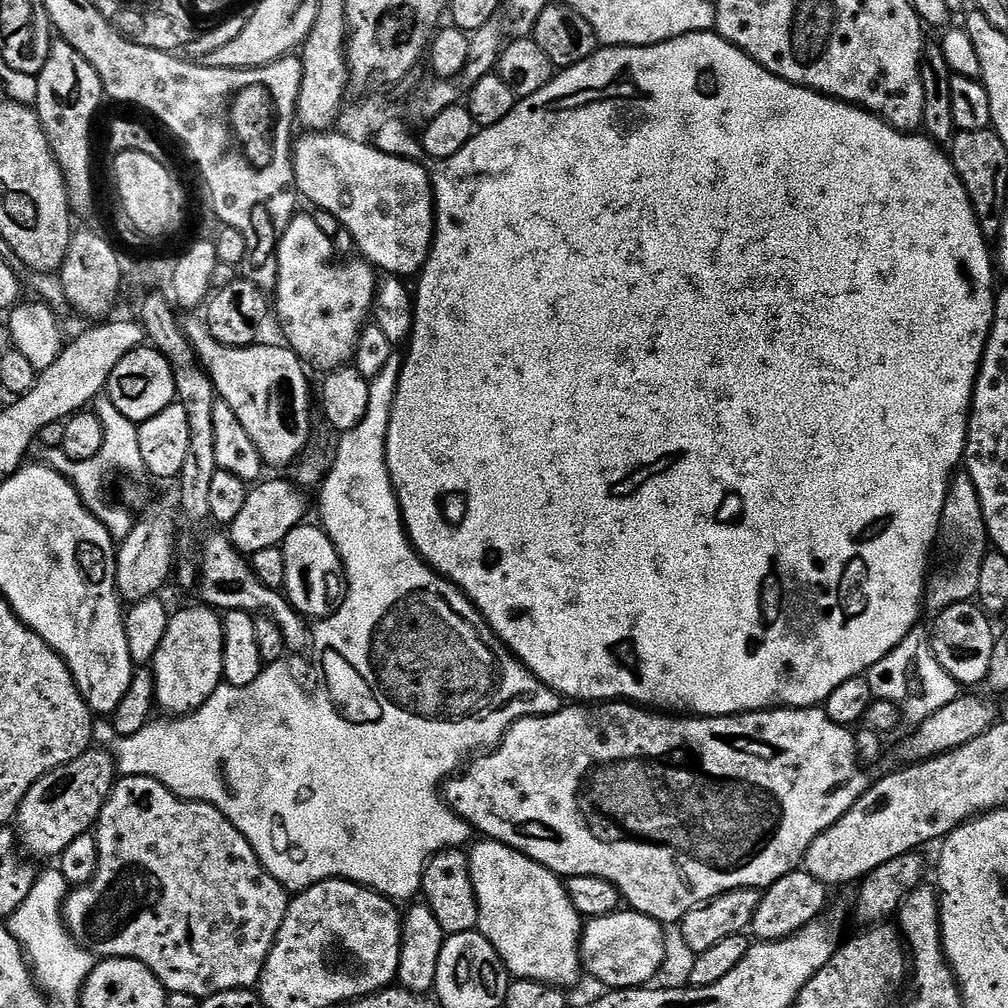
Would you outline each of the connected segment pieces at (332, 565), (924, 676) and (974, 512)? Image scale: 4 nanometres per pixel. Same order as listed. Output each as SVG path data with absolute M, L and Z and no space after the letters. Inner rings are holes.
M300 523L289 530L284 538L282 547L286 558L286 582L283 591L301 616L323 618L333 616L344 601L346 573L334 542L324 533L323 527L313 524Z
M917 626L882 659L869 668L865 680L873 699L894 701L902 704L912 694L916 695L911 723L917 724L924 721L932 713L937 713L944 706L957 699L960 695L960 684L943 666L941 659L934 656L927 632Z
M957 471L949 483L943 504L940 536L942 540L954 545L952 552L956 560L950 561L946 570L931 573L925 583L925 609L928 608L936 615L952 605L967 603L977 597L981 564L990 546L981 500L967 471Z

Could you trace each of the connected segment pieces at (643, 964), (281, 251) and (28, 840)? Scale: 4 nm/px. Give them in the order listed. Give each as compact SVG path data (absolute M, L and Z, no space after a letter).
M621 910L612 912L609 916L598 916L589 919L582 928L580 955L583 967L596 980L601 980L608 990L623 990L647 985L655 976L655 972L662 966L664 954L664 929L659 920L651 920L640 912Z
M308 214L292 217L288 228L280 236L280 246L274 257L274 267L278 270L274 316L280 319L280 328L284 331L283 343L291 348L305 365L313 364L316 368L324 368L323 370L343 368L355 357L360 334L365 329L366 321L376 303L378 287L378 272L373 265L367 262L335 264L335 260L338 260L338 255L333 239L322 234L313 217Z
M93 746L78 758L50 770L22 798L20 811L14 820L18 827L18 840L36 856L59 857L74 842L74 838L87 836L95 829L100 812L118 779L113 753Z

